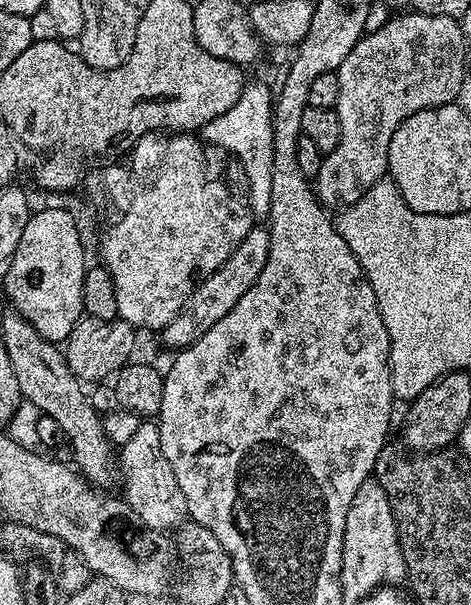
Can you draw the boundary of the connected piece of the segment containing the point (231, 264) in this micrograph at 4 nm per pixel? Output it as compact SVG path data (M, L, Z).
M255 225L248 236L241 241L238 249L229 257L229 261L225 261L221 269L208 275L202 283L196 286L190 303L163 328L161 338L163 338L164 345L182 349L193 345L206 331L213 329L213 325L217 325L217 321L221 321L221 317L225 317L229 309L233 309L233 305L237 305L237 301L241 301L241 297L245 297L245 293L249 293L249 289L255 286L267 264L270 248L271 236L268 228Z

